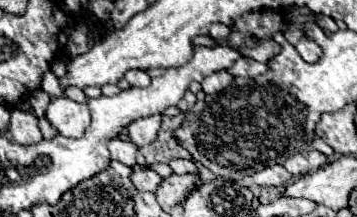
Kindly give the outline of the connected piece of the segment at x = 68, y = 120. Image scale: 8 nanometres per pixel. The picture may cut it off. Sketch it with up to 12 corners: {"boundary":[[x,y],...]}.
{"boundary":[[67,97],[51,99],[45,117],[65,137],[81,137],[89,107]]}

